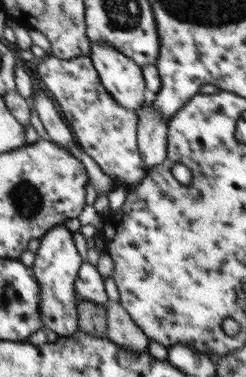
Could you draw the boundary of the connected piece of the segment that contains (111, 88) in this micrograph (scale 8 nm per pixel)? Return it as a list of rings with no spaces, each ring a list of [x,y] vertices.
[[[91,42],[89,58],[98,72],[101,84],[119,106],[137,114],[151,98],[142,68],[116,48]]]

